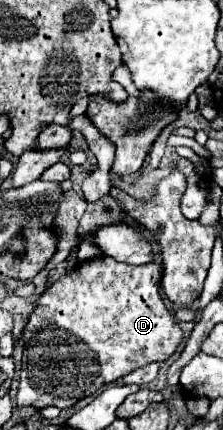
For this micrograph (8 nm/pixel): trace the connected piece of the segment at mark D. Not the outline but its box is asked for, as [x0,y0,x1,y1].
[17,256,181,408]

